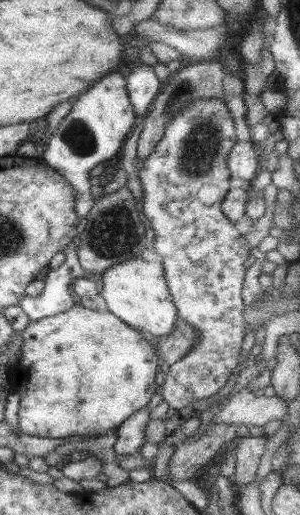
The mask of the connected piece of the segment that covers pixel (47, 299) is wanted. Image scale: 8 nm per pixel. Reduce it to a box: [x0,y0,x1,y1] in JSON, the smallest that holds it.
[19,242,85,322]

